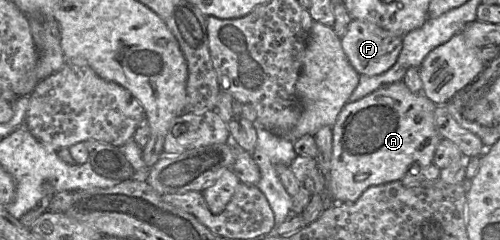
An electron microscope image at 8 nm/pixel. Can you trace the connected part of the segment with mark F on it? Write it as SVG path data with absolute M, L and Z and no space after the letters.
M353 19L342 37L342 48L359 74L374 76L391 68L398 59L404 35L371 22Z

